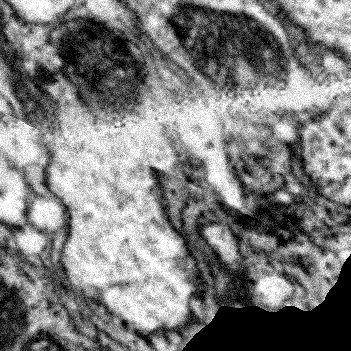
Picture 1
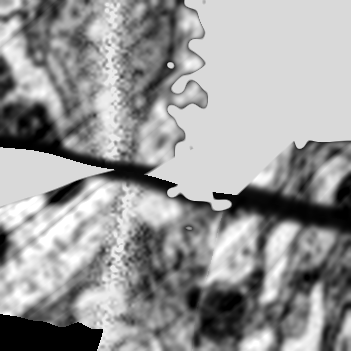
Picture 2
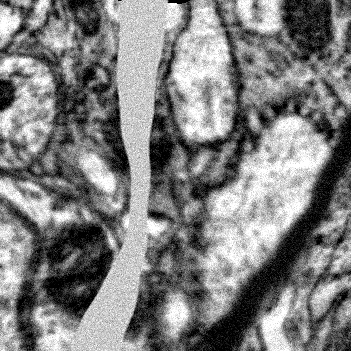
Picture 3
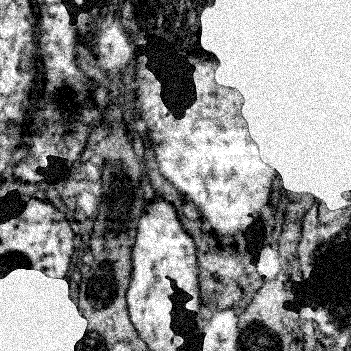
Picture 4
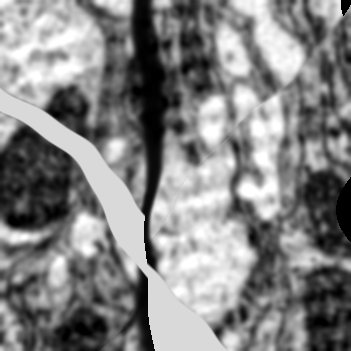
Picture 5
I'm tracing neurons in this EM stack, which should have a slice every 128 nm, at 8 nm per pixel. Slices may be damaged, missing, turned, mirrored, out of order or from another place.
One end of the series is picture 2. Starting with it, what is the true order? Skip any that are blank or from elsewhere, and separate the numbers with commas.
2, 1, 5, 3, 4

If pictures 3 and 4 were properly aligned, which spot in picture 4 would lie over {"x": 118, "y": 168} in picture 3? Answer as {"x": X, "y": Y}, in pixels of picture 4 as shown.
{"x": 108, "y": 206}

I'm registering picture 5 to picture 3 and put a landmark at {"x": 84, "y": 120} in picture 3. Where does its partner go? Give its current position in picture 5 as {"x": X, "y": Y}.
{"x": 50, "y": 330}

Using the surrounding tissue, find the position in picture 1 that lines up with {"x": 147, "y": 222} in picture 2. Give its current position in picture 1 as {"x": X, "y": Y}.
{"x": 125, "y": 85}

